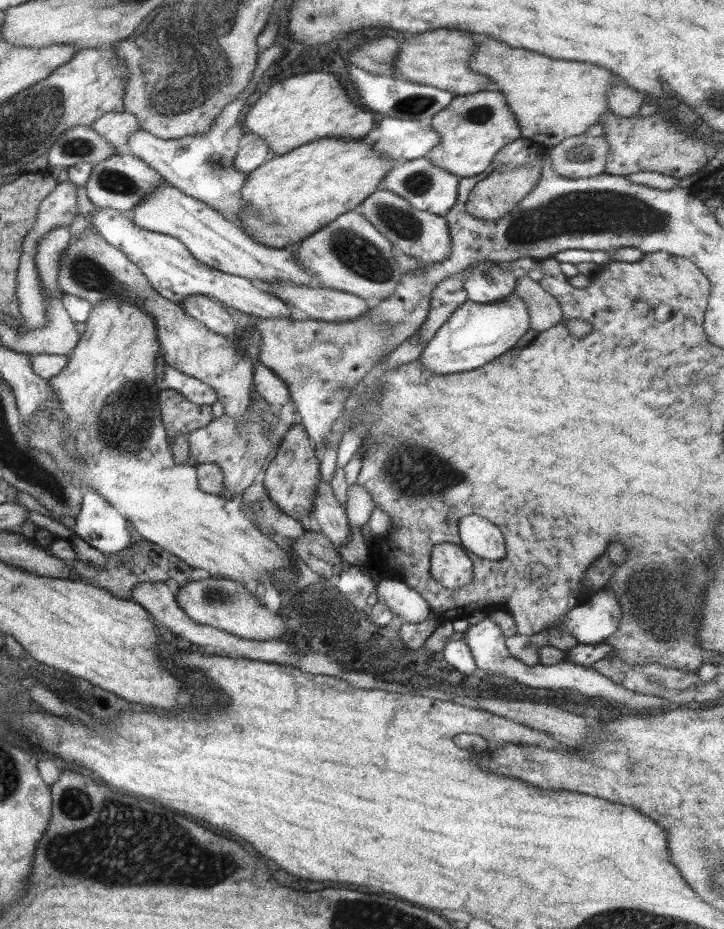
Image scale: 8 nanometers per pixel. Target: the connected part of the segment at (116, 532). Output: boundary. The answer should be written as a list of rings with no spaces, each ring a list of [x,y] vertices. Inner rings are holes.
[[[83,490],[82,503],[74,518],[76,536],[91,548],[106,555],[129,547],[126,519],[94,490]]]

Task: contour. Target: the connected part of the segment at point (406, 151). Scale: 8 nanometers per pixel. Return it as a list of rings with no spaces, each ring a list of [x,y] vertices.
[[[380,116],[375,127],[379,136],[372,142],[372,150],[397,162],[425,156],[440,140],[431,125],[418,120]]]

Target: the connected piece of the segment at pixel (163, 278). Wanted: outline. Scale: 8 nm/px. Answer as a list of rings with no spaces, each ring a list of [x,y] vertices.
[[[96,208],[89,221],[97,234],[112,247],[118,248],[146,277],[156,294],[173,303],[181,303],[185,297],[197,294],[209,297],[238,313],[261,318],[278,319],[289,317],[283,301],[265,292],[264,288],[242,277],[219,272],[200,263],[174,236],[149,232],[135,226],[130,216],[112,208]]]

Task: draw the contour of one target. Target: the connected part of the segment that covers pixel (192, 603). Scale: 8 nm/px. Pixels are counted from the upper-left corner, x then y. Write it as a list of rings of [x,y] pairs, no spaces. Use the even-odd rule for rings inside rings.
[[[209,576],[197,581],[189,580],[179,587],[178,592],[176,597],[178,605],[197,624],[207,625],[227,634],[255,641],[277,639],[285,634],[286,622],[283,622],[281,614],[272,613],[265,608],[262,601],[253,594],[251,586],[242,582]]]

